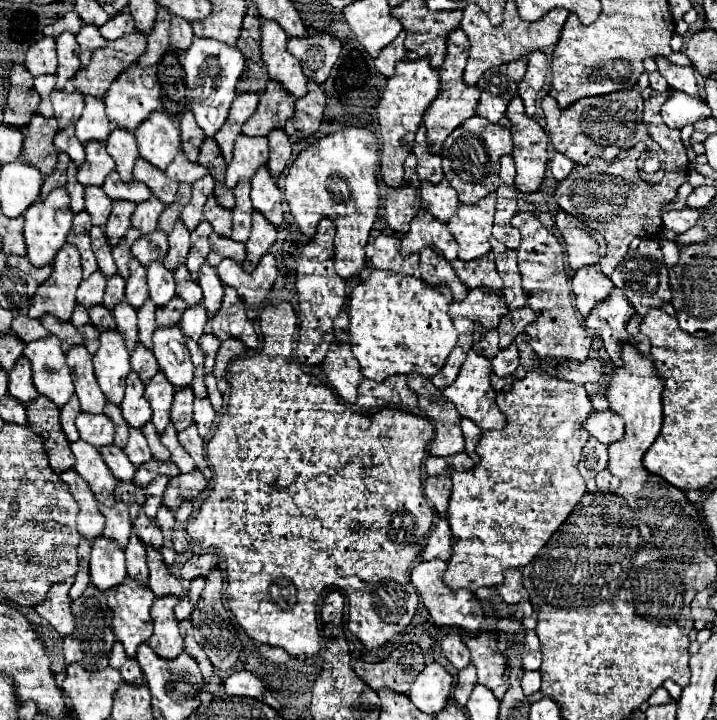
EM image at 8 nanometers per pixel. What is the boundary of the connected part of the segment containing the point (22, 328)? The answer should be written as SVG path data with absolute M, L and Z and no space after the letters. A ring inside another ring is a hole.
M18 311L14 313L10 333L16 335L16 337L18 337L20 341L24 341L24 343L30 343L30 341L46 339L46 337L48 337L48 331L44 329L44 325L42 325L40 321L32 321L32 319L20 315Z

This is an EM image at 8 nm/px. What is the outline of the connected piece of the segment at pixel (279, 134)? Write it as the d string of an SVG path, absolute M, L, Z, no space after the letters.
M276 129L276 133L268 135L268 143L270 143L270 161L268 161L268 171L274 179L278 179L284 169L286 163L292 155L292 143L286 137L286 133L282 129Z

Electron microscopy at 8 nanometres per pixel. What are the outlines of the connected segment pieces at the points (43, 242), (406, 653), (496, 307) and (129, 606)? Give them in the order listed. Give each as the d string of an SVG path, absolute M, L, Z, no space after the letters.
M64 187L54 189L46 197L46 201L32 205L32 209L28 209L24 213L24 241L26 241L26 249L28 249L26 257L36 269L50 265L54 261L56 253L64 247L66 235L72 225L72 217L74 217L74 213L70 211L70 197Z
M406 645L392 651L392 655L382 663L356 661L356 675L374 691L392 689L396 693L408 693L412 681L424 669L424 655L418 645Z
M472 289L460 303L450 305L450 317L466 317L480 325L484 331L496 329L500 319L508 313L502 293L490 289Z
M126 579L116 589L108 591L108 607L112 611L112 633L124 645L128 657L136 655L138 645L152 635L150 607L154 593L134 579Z

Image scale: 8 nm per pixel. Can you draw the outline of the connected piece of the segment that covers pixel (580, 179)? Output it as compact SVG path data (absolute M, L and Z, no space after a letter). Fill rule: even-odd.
M654 91L652 97L644 101L644 123L648 125L650 137L666 151L666 173L660 183L650 185L640 179L636 167L640 149L632 147L620 153L614 161L594 159L588 161L584 167L576 165L572 173L556 187L554 197L560 209L570 215L576 215L582 223L586 223L590 229L598 231L604 237L606 255L598 263L604 275L612 275L616 265L624 259L628 245L634 237L652 237L658 233L662 225L660 205L672 201L676 197L676 189L688 181L688 159L686 159L684 143L680 139L680 131L668 129L668 125L664 125L660 115L660 107L666 99L668 99L668 91L664 93Z

